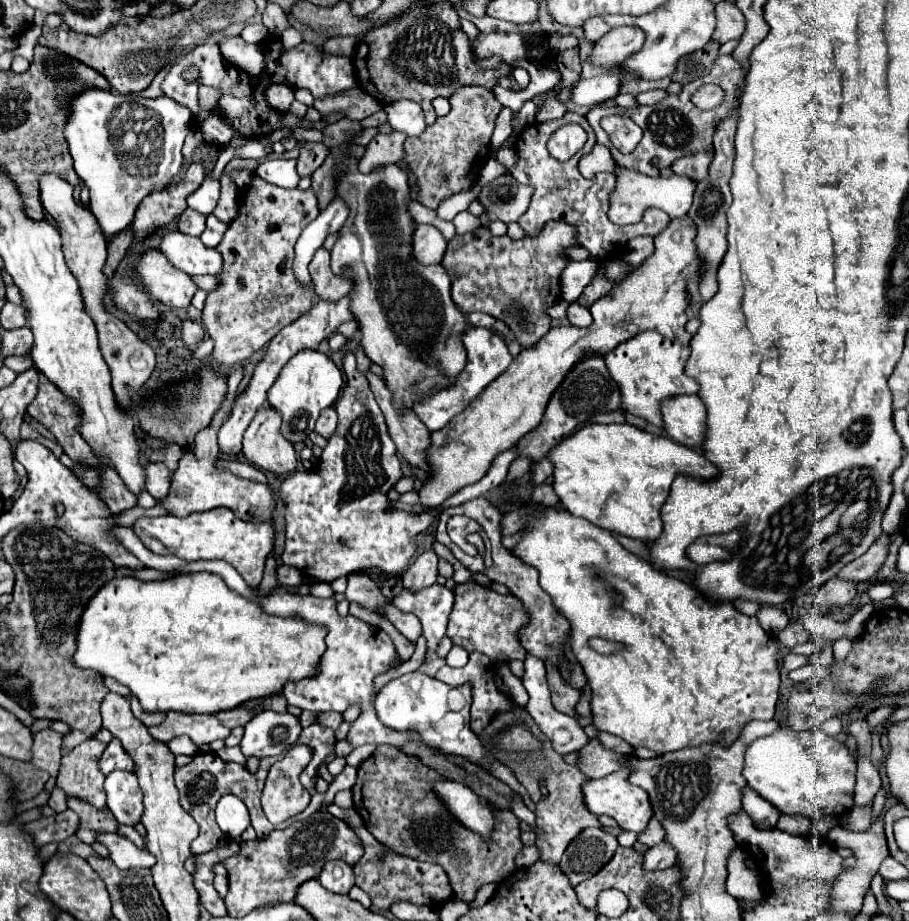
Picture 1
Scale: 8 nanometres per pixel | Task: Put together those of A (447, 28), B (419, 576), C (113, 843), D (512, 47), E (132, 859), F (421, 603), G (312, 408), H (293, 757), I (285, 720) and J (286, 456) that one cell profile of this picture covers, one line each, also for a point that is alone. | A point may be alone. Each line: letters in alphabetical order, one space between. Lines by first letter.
A
B
C E
D
F
G
H
I
J

